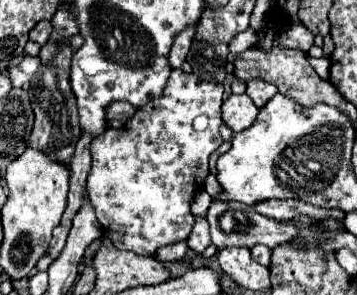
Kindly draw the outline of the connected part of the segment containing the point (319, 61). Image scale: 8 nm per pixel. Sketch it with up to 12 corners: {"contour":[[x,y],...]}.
{"contour":[[329,58],[307,60],[322,79],[329,79],[331,62]]}

